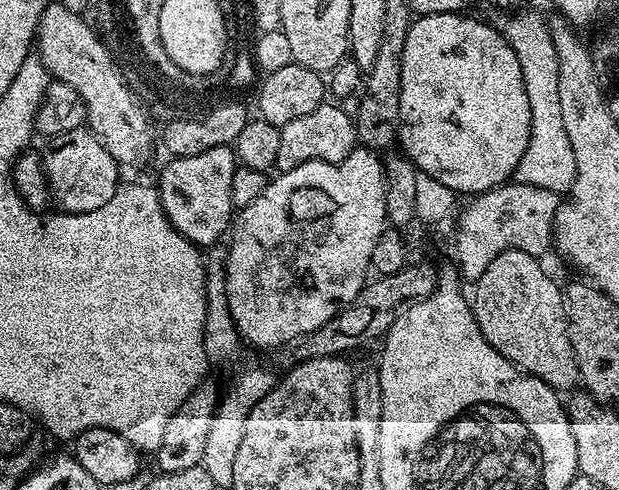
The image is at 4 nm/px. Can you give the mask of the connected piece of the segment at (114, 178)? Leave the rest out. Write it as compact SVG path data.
M87 126L70 129L70 133L53 135L47 143L48 152L45 150L42 155L44 171L48 175L51 198L60 206L57 208L61 212L69 215L90 213L94 209L102 209L110 197L117 195L121 186L121 164L116 163L110 153L106 153L98 137Z

